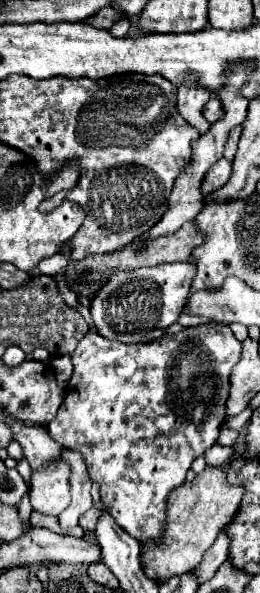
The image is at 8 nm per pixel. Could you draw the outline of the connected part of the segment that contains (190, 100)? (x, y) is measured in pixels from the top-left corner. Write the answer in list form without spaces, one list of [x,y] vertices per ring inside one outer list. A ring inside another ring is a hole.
[[[180,85],[178,87],[178,111],[180,115],[194,125],[200,133],[206,133],[210,123],[202,117],[202,107],[210,99],[208,89],[200,89],[200,85]]]

